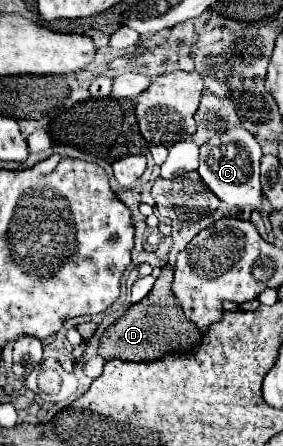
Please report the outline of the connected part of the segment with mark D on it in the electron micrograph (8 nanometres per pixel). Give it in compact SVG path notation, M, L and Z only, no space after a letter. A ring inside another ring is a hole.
M164 265L152 291L142 301L128 307L128 311L102 333L98 355L106 359L118 357L126 361L158 361L168 353L188 353L196 349L200 335L196 333L194 325L184 317L170 289L172 275L174 275L172 267Z

